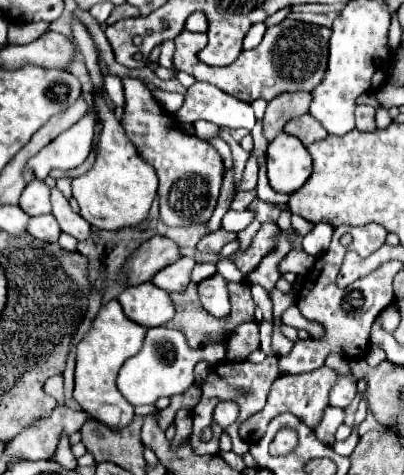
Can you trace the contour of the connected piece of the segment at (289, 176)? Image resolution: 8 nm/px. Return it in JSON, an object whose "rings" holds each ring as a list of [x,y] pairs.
{"rings":[[[287,133],[277,135],[267,147],[267,177],[277,193],[295,193],[311,175],[311,155],[305,145]]]}

